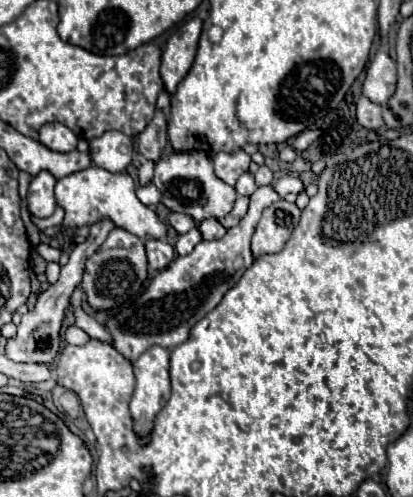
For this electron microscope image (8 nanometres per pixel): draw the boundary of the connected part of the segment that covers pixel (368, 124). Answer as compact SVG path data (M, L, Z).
M361 96L357 100L357 122L367 128L367 130L379 130L385 126L383 118L381 118L381 106L371 102L369 98Z

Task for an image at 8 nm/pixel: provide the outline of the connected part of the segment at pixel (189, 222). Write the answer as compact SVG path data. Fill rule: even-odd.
M171 214L168 223L179 233L185 234L193 228L197 228L197 222L193 222L193 218L185 218L185 214Z

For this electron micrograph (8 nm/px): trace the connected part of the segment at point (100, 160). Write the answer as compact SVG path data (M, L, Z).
M111 130L99 138L89 140L91 150L89 156L95 166L105 168L109 172L123 172L133 160L133 140L123 132Z

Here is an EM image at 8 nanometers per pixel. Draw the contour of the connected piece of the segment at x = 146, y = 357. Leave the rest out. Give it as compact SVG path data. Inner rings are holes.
M151 346L149 350L145 350L139 360L133 364L135 368L135 378L137 378L137 386L129 404L131 416L133 416L133 430L137 432L137 436L141 438L141 444L149 444L149 434L153 430L153 420L159 414L159 410L165 406L165 402L169 400L171 394L171 386L169 386L169 352L161 346Z

